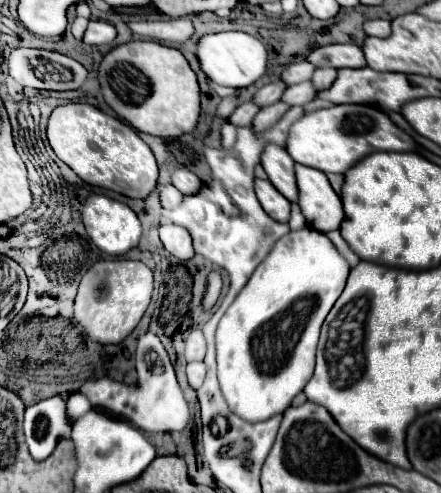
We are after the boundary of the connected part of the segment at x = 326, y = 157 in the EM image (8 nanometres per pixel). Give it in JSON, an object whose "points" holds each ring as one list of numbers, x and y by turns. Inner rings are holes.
{"points":[[334,105,330,109,304,113,290,127,286,149,300,165,320,169,322,173,346,173,372,151,414,151,416,143,372,105]]}

